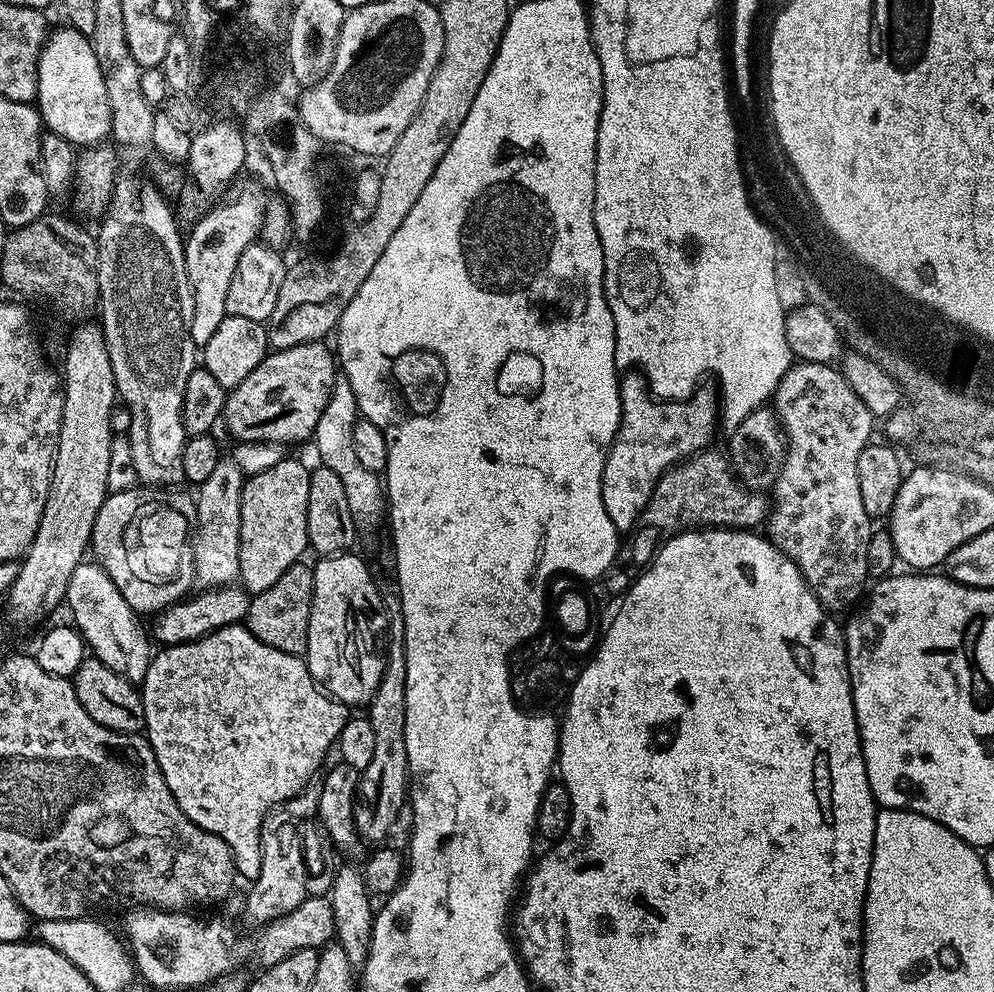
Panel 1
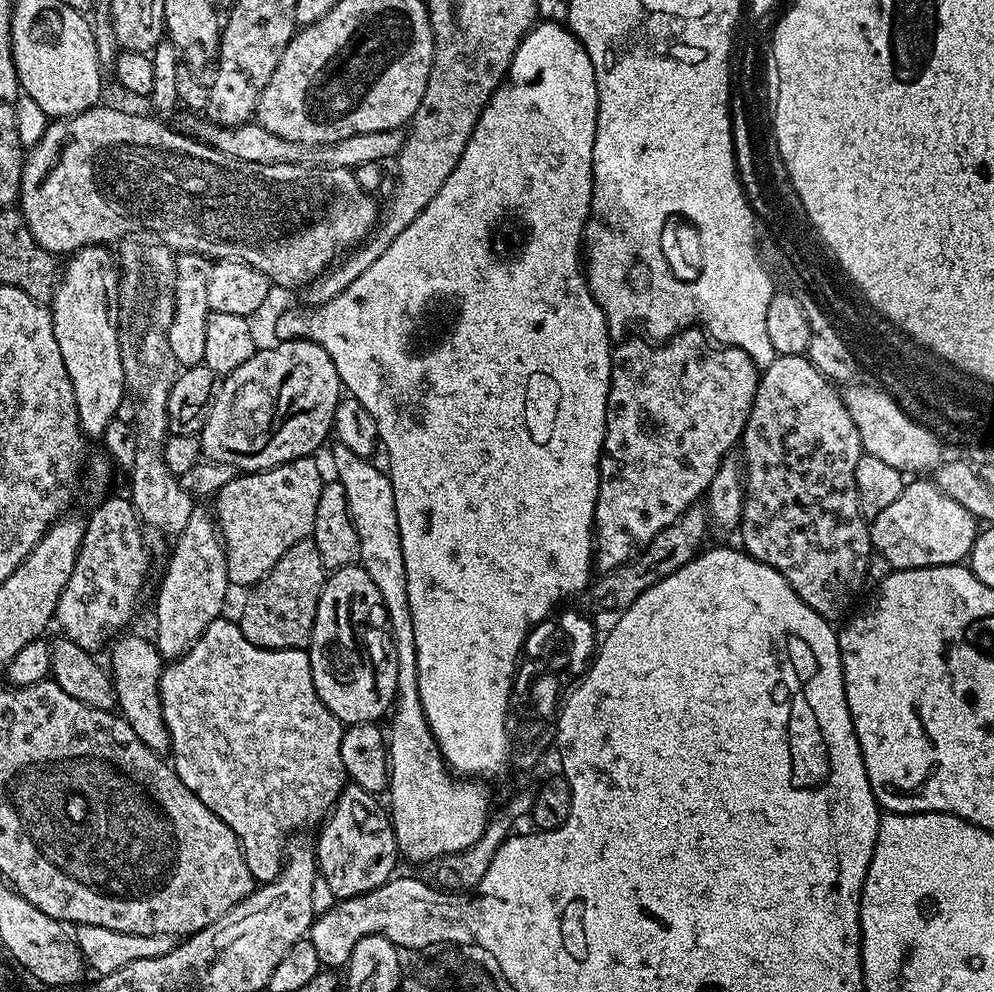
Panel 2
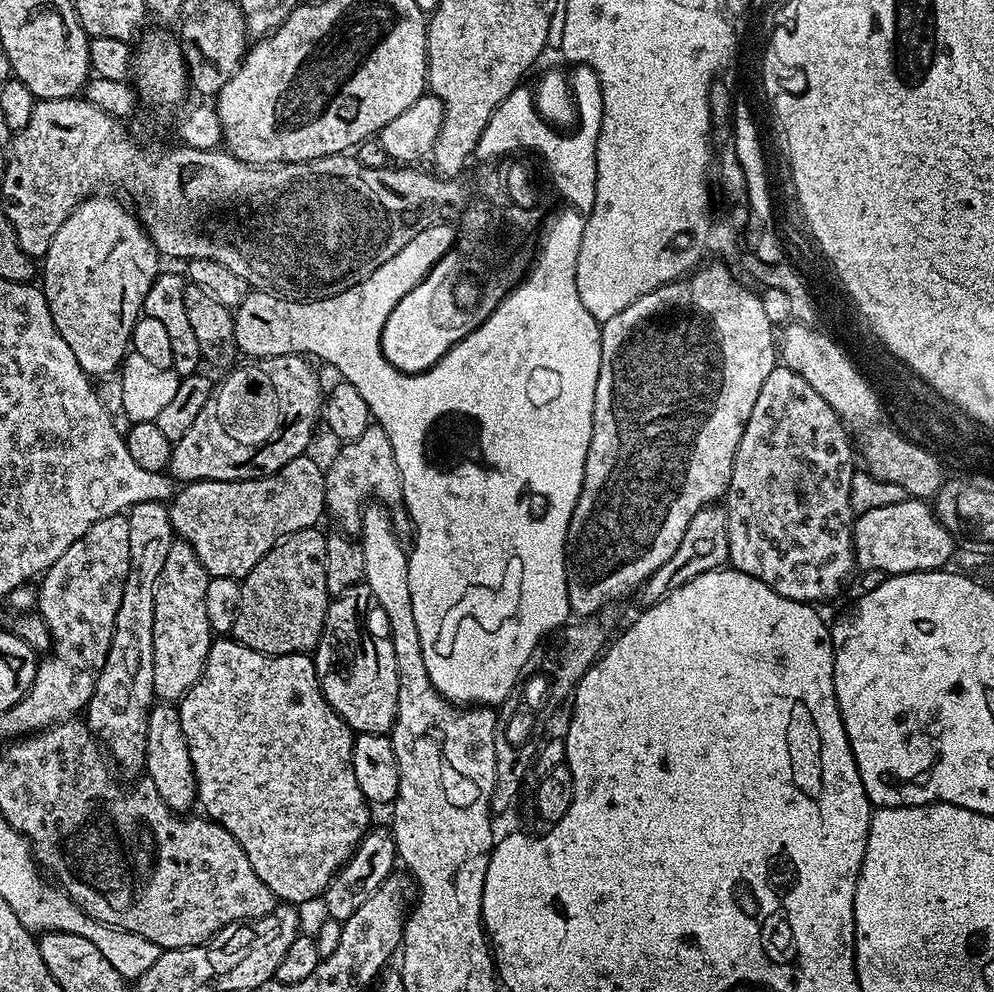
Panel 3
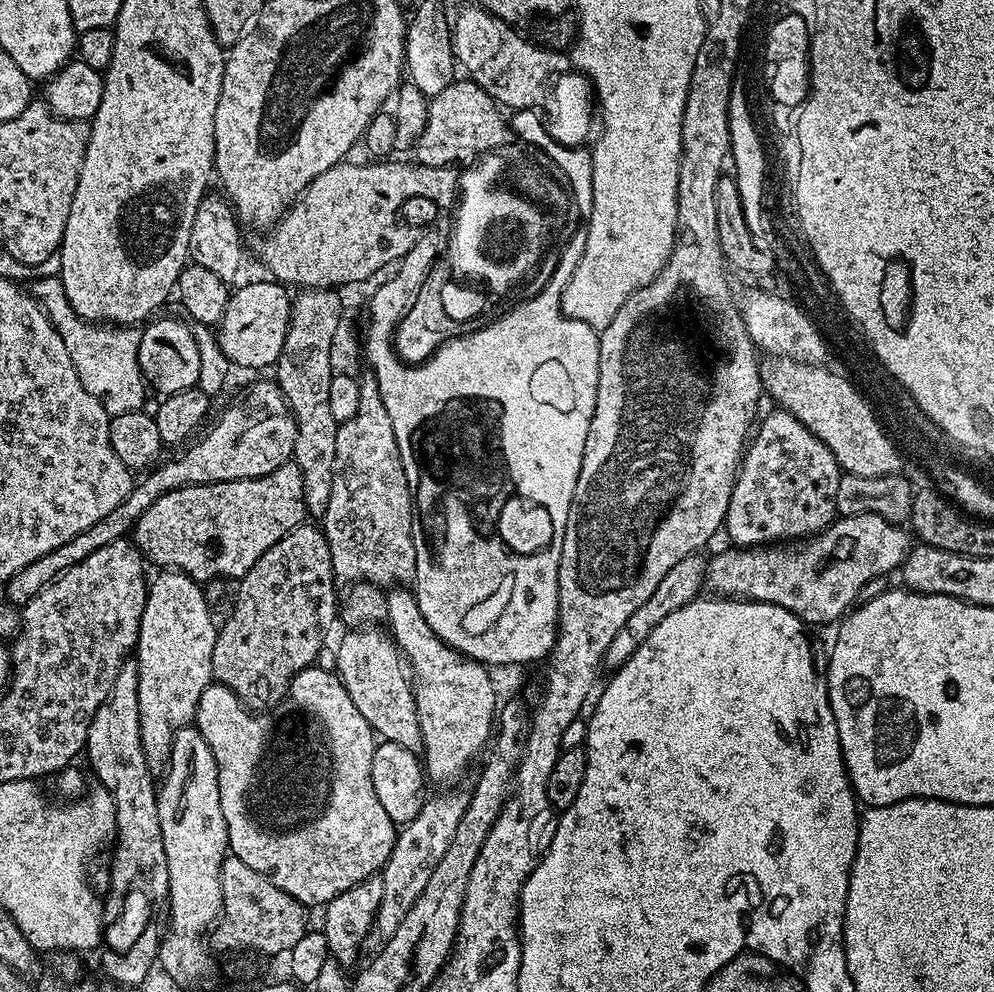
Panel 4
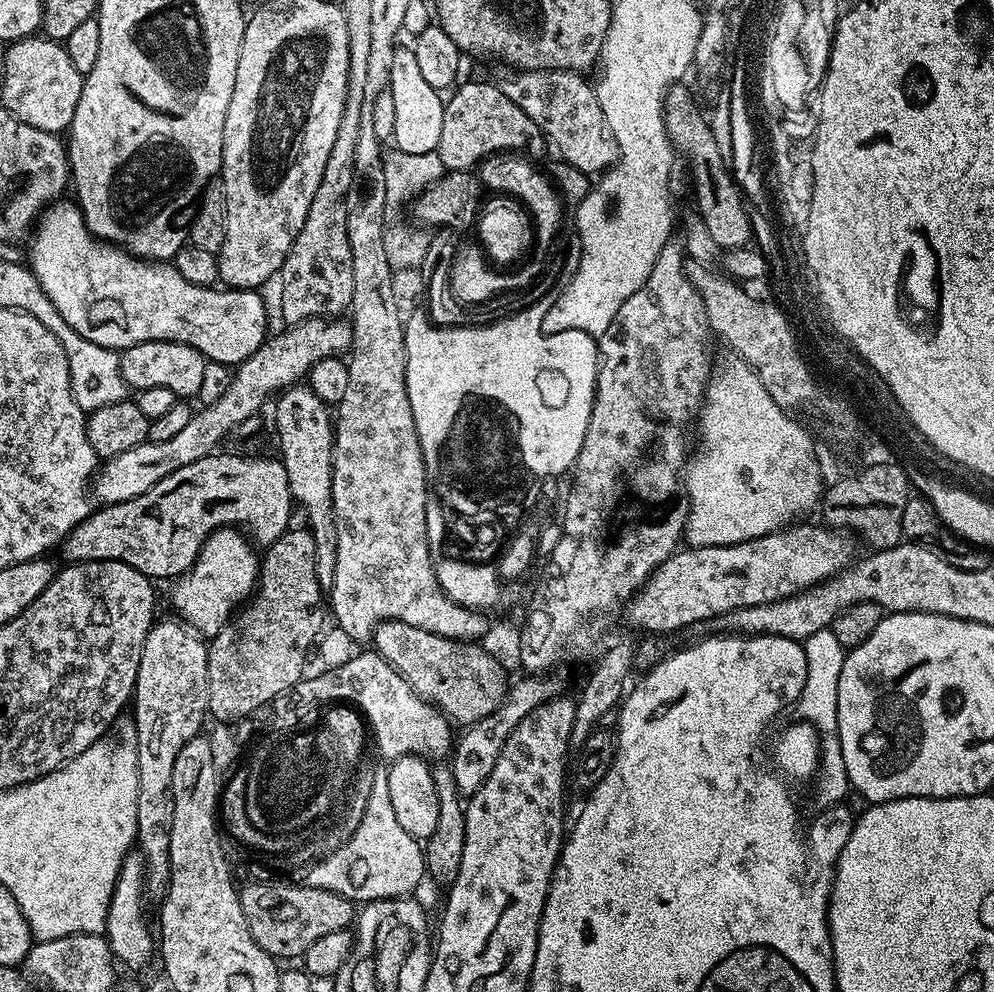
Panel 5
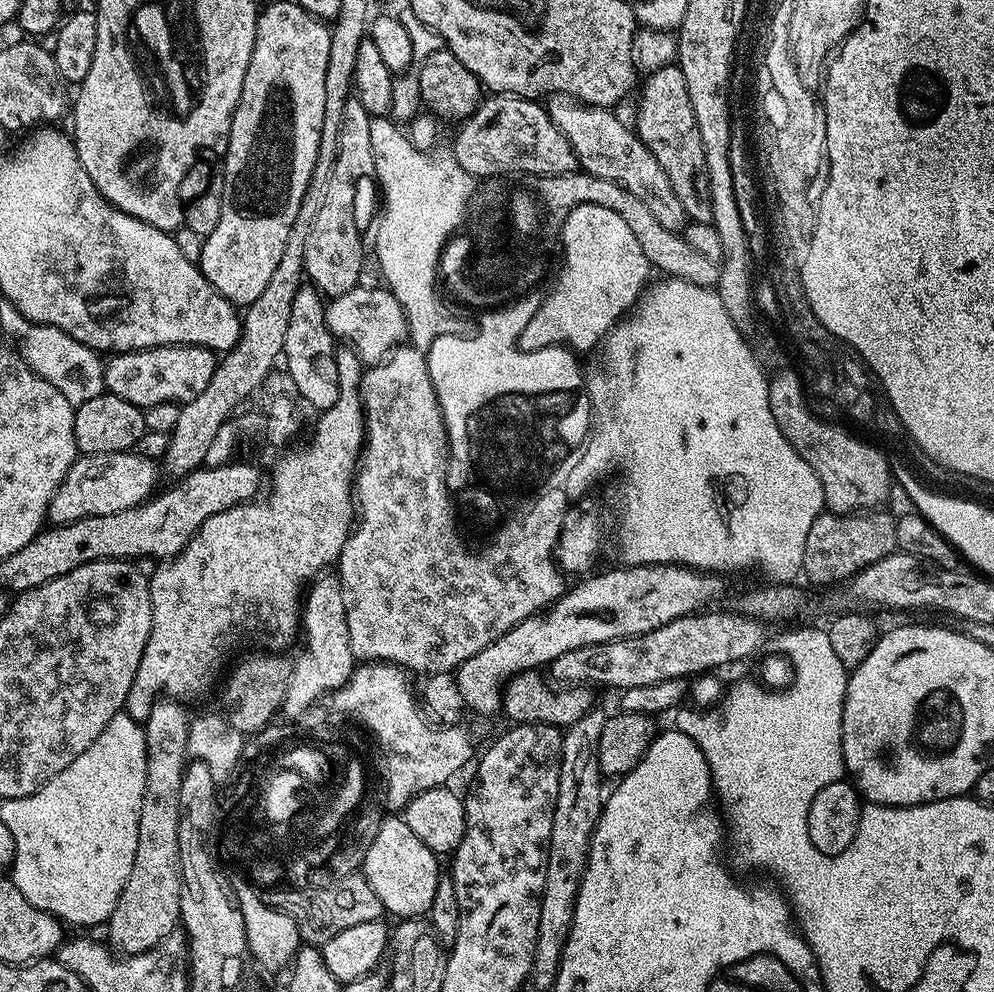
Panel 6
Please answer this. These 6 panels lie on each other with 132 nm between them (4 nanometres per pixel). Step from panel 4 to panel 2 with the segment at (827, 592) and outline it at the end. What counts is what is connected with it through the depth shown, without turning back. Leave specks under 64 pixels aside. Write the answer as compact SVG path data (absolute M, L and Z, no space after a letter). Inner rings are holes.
M916 478L905 483L900 497L878 518L870 521L872 546L877 553L889 559L893 569L933 568L943 564L959 564L969 555L978 533L976 517L958 506L935 482Z

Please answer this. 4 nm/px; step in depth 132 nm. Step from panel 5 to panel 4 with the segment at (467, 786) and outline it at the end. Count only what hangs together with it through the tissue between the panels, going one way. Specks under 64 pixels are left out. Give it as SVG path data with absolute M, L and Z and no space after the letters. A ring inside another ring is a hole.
M444 792L441 796L425 799L418 818L403 825L397 831L394 850L390 850L390 858L379 873L382 878L382 902L378 902L376 921L372 931L368 933L369 945L382 946L390 938L394 938L394 930L402 926L402 918L410 914L410 906L418 902L418 894L426 890L426 882L430 882L430 874L442 862L442 854L450 847L450 838L454 838L454 830L458 830L458 821L468 805L468 792Z

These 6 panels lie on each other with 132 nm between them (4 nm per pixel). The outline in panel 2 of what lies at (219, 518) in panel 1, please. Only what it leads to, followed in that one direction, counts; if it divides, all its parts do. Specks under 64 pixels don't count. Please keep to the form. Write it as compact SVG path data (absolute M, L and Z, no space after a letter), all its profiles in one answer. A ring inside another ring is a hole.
M200 506L193 507L190 519L186 527L175 537L172 548L172 557L168 560L168 569L160 580L160 589L156 592L156 636L154 643L156 649L164 657L165 661L179 660L184 653L198 642L198 638L210 626L210 622L221 619L224 608L224 599L228 596L230 585L226 574L226 554L224 553L224 541L220 538L218 525L213 513Z

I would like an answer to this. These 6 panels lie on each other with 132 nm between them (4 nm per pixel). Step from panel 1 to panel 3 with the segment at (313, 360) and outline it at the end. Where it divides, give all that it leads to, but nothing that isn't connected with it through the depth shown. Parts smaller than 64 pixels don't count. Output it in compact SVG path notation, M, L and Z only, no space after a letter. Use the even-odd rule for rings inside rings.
M293 354L290 356L267 356L264 360L253 359L248 362L245 368L240 368L241 366L233 367L225 375L229 376L221 384L218 384L218 387L213 391L212 397L206 402L206 406L202 406L198 418L194 418L193 424L190 425L190 430L186 430L186 434L182 434L182 438L173 443L172 461L167 466L167 471L172 479L177 482L191 482L194 480L257 480L263 476L273 476L279 468L286 466L286 462L305 455L309 451L308 443L312 440L312 431L316 428L316 420L318 424L322 416L322 388L320 392L320 380L316 377L315 370L307 362L309 363L303 355Z

